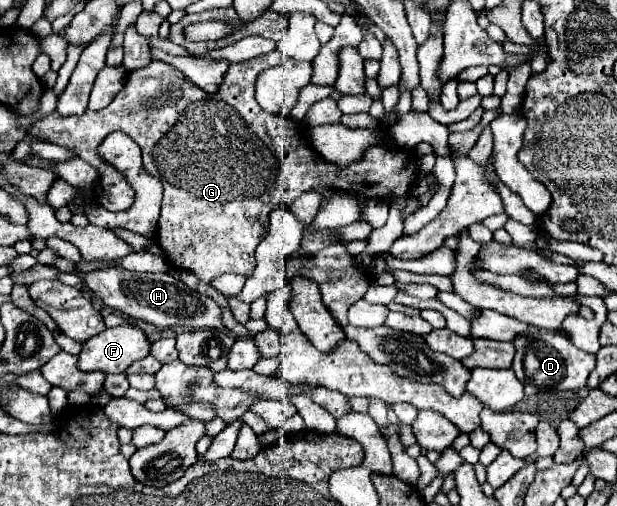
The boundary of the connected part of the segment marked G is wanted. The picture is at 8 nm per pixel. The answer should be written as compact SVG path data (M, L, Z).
M272 51L266 55L260 55L252 61L230 65L224 73L224 81L218 87L216 93L204 93L200 87L190 83L188 77L184 77L176 67L152 61L148 67L140 71L132 71L128 75L126 85L122 91L114 97L114 101L102 109L102 111L84 111L78 117L64 117L60 119L54 113L44 117L42 121L36 121L30 133L40 135L46 141L70 147L76 151L78 157L94 165L100 173L98 187L94 189L94 199L108 211L126 211L134 203L134 191L130 191L130 185L124 179L114 177L114 167L106 163L98 155L98 145L106 139L106 135L114 131L122 131L130 135L142 149L142 167L148 175L156 177L164 185L164 199L162 199L162 211L158 219L158 245L168 255L170 263L178 269L188 269L196 273L202 281L210 283L214 275L222 273L240 273L244 277L250 277L256 259L254 251L258 243L268 233L268 213L280 205L290 205L292 199L300 197L308 189L320 189L322 193L328 193L332 189L342 191L354 191L368 199L386 199L393 201L396 196L404 196L408 193L410 185L418 177L416 159L410 159L404 151L394 147L372 147L364 153L364 157L358 163L352 163L348 167L338 167L328 161L320 161L320 155L314 153L312 147L306 145L303 133L294 129L286 117L264 113L254 97L254 83L256 77L274 65L282 63L282 51Z

